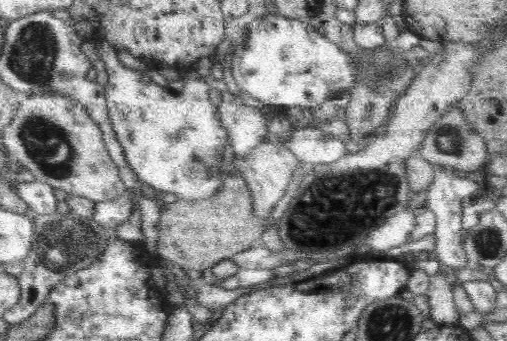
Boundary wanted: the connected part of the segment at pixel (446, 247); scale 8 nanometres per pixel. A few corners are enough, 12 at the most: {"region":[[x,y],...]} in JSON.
{"region":[[436,167],[426,206],[436,216],[439,261],[455,271],[469,264],[461,217],[475,196],[467,175]]}

